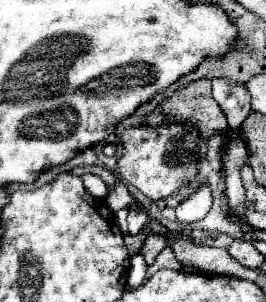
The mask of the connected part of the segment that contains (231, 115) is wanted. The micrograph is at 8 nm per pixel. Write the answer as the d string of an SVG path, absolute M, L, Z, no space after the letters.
M214 78L212 94L228 118L230 130L240 130L242 122L250 114L250 98L248 98L246 86L236 86L234 82L230 84L230 82Z

